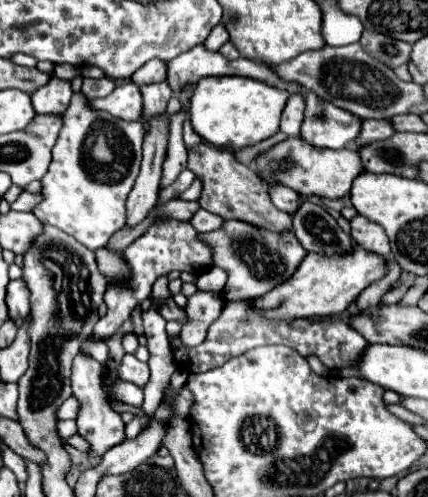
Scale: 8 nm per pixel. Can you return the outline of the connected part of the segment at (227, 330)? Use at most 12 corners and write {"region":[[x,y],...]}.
{"region":[[226,302],[200,346],[178,338],[180,370],[208,372],[256,346],[286,344],[346,368],[370,346],[344,322],[262,320]]}

